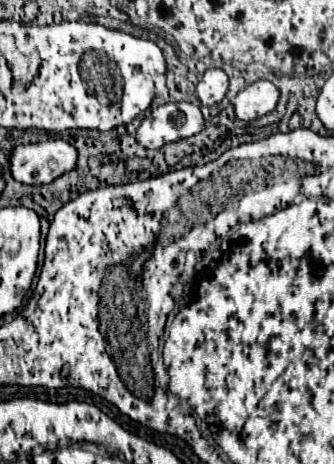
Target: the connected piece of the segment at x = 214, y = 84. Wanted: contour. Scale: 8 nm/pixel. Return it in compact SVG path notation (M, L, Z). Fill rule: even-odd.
M207 69L195 89L203 105L217 105L227 93L227 75L221 69Z

